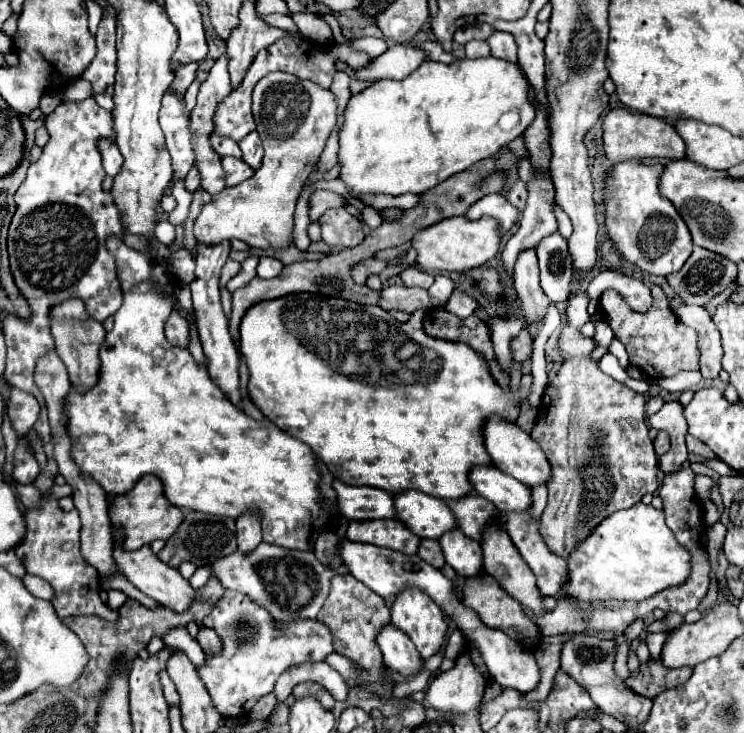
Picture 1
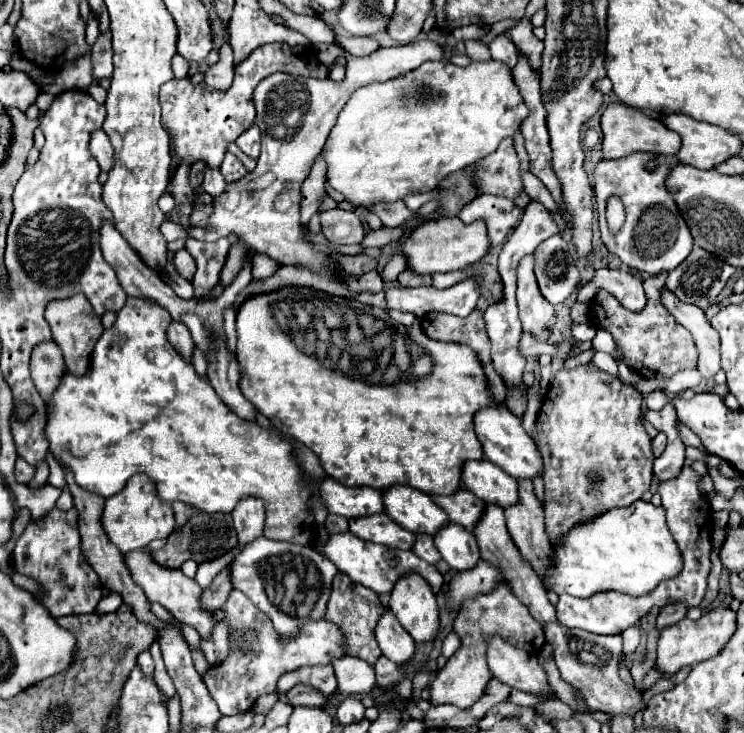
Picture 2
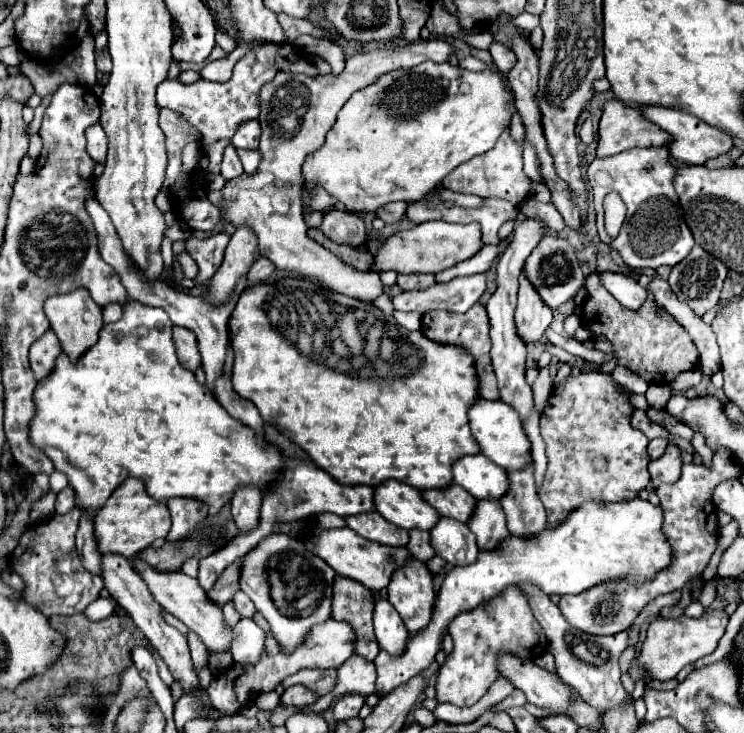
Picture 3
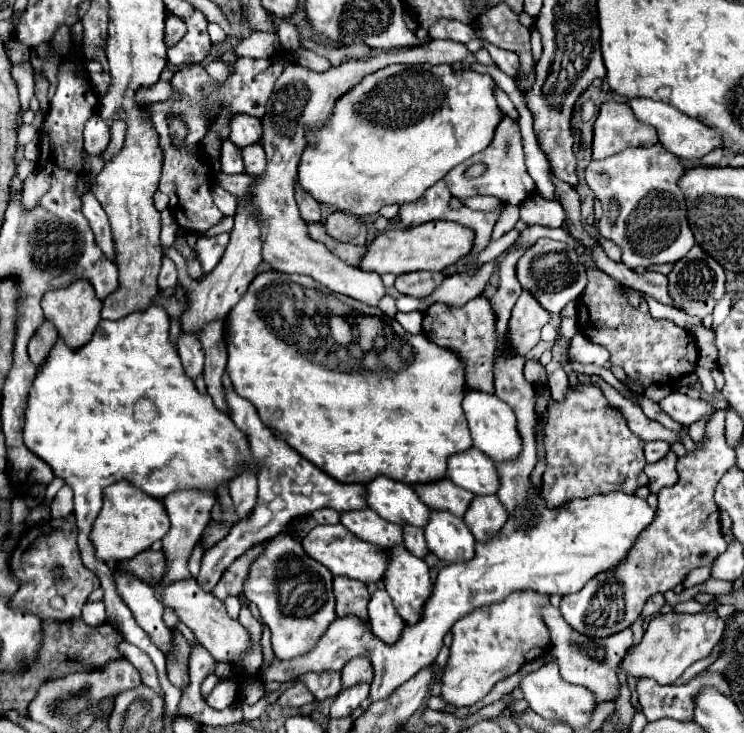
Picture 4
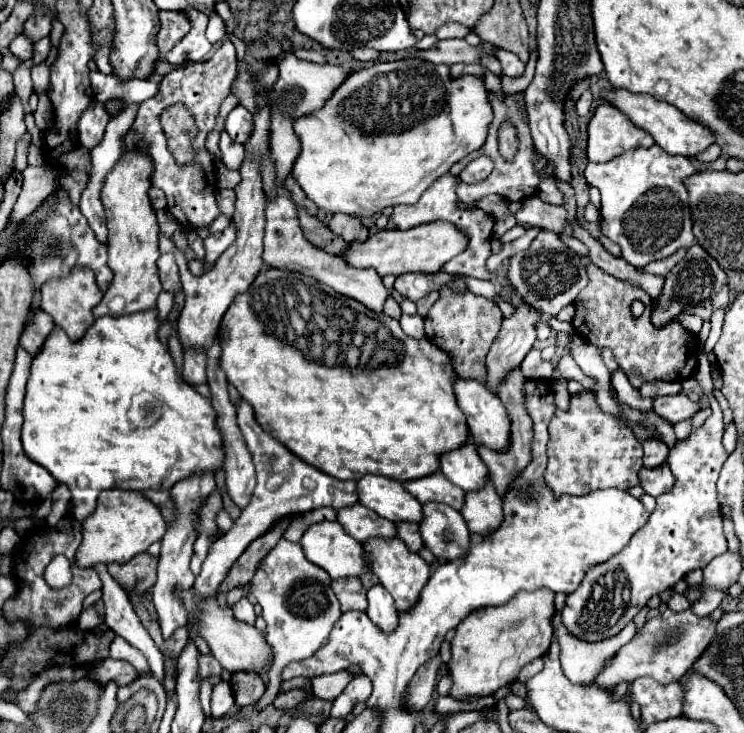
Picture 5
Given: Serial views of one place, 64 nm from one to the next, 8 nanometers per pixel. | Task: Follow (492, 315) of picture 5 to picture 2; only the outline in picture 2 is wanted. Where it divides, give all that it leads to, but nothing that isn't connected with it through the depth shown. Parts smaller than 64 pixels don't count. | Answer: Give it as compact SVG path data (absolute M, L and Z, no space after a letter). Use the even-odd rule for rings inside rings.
M478 308L466 318L444 314L444 312L428 312L422 318L422 330L432 340L456 342L456 344L470 346L478 354L478 358L484 366L484 374L488 378L488 392L492 396L492 402L496 402L496 404L504 402L506 388L504 388L504 382L500 382L500 378L496 376L496 370L492 368L486 322L484 322L484 316Z

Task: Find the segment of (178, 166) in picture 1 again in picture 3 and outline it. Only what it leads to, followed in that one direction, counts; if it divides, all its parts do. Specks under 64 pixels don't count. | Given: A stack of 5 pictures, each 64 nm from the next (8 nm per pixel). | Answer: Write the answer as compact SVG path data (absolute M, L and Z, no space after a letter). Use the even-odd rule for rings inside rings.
M268 44L264 48L248 52L244 58L240 58L234 66L234 74L228 82L210 82L200 80L196 84L184 86L180 80L164 80L156 88L156 102L158 106L170 108L180 112L190 120L192 126L196 126L202 132L202 150L210 160L210 172L220 174L220 160L224 148L230 144L230 138L236 130L236 124L244 120L252 120L260 116L260 90L264 84L268 84L280 70L294 70L304 72L308 76L316 76L316 68L308 62L308 54L302 48L290 46L290 44Z

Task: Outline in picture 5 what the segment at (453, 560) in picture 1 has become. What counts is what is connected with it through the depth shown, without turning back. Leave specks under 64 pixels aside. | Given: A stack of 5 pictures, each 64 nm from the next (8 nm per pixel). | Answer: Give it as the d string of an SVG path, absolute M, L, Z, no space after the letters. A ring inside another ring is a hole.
M436 502L422 504L420 534L424 546L440 560L464 556L470 542L470 532L460 512Z

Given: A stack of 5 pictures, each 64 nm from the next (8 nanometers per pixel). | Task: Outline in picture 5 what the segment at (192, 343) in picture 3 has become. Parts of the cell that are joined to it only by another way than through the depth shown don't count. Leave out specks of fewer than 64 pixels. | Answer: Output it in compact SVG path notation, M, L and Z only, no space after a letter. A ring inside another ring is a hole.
M184 350L184 368L182 368L182 376L190 386L198 386L198 384L206 384L206 354L200 352L192 352L192 350Z

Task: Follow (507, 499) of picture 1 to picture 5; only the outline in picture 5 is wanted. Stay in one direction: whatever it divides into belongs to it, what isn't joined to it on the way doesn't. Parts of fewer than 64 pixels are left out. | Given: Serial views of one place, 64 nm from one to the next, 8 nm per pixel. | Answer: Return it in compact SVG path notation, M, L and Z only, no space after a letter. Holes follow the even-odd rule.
M470 442L456 450L444 452L440 456L440 472L466 492L482 488L488 478L488 468L482 464L476 446Z

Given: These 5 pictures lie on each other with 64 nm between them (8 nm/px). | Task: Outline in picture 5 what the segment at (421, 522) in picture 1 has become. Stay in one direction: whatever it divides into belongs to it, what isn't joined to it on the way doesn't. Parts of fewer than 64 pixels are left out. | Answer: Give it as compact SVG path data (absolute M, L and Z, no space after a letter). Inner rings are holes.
M366 474L356 482L356 490L358 502L386 520L420 522L422 518L422 504L418 500L412 500L412 496L400 488L400 482L392 478Z

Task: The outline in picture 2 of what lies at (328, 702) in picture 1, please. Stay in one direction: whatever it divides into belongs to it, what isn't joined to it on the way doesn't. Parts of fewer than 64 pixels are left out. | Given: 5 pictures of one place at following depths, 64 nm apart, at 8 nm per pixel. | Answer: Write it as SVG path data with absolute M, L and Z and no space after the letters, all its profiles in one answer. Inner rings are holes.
M298 684L298 686L290 688L286 692L286 700L292 706L318 706L320 708L326 704L324 694L320 694L318 690L314 690L312 686L306 686L306 684Z

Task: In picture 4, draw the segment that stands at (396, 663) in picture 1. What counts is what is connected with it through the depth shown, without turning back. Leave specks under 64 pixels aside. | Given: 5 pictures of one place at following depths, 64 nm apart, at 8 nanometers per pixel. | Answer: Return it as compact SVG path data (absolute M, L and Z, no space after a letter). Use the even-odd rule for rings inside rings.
M376 590L370 598L368 604L368 620L370 620L370 628L372 632L384 640L384 642L396 642L402 628L404 628L404 620L400 620L400 614L396 612L392 598L388 596L386 590Z

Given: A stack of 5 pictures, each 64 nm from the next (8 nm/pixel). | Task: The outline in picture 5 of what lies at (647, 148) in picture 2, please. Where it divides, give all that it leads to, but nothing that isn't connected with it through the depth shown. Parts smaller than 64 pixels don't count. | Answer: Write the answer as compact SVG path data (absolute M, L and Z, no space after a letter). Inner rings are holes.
M600 104L588 124L588 148L590 162L610 162L612 158L634 150L654 146L654 138L638 128L610 104Z

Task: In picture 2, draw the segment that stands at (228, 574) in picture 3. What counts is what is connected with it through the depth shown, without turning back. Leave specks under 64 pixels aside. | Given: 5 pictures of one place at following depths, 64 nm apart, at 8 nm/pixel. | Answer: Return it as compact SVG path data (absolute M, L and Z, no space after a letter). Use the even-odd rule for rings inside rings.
M224 568L216 578L214 582L204 590L204 596L202 596L202 602L206 608L212 608L212 610L218 610L220 604L224 604L232 592L232 580L230 580L230 570Z

